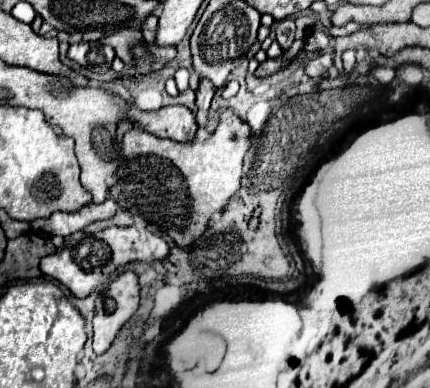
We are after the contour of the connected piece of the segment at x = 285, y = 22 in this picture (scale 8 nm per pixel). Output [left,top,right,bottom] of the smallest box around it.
[274,19,294,51]

